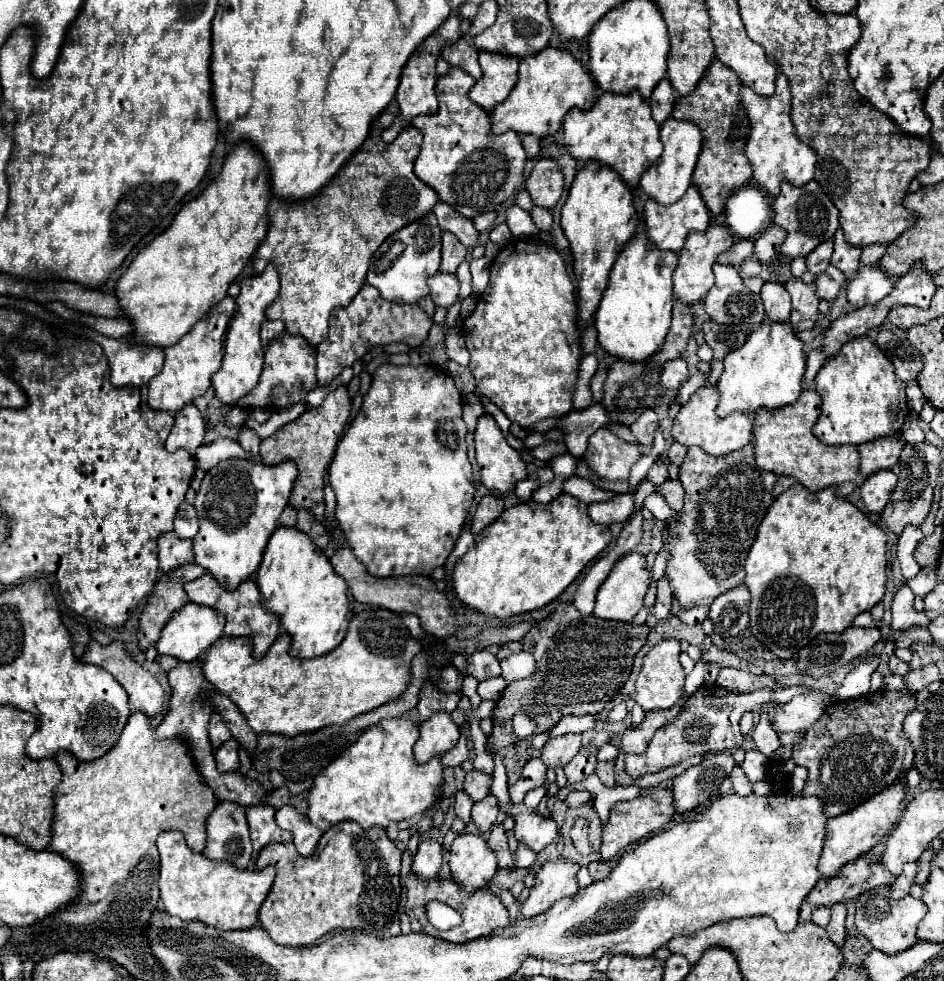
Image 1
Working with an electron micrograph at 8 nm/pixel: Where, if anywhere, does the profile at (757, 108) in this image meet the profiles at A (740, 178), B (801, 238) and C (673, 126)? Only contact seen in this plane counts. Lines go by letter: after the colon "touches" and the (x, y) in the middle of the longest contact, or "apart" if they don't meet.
A: touches (747, 135)
B: touches (791, 184)
C: apart

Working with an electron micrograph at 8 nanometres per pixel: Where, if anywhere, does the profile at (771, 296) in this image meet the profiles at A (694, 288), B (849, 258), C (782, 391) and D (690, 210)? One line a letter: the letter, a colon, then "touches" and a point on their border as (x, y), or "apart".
A: apart
B: apart
C: touches (777, 321)
D: apart

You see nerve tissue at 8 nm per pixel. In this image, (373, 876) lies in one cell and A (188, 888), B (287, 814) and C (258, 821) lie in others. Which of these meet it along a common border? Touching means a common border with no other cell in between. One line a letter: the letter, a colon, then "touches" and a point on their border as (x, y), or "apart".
A: touches (269, 889)
B: touches (302, 854)
C: touches (268, 844)

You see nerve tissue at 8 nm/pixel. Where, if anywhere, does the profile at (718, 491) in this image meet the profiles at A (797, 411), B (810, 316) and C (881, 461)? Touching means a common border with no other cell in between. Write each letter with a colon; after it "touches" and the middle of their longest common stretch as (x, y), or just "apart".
A: touches (757, 463)
B: apart
C: apart

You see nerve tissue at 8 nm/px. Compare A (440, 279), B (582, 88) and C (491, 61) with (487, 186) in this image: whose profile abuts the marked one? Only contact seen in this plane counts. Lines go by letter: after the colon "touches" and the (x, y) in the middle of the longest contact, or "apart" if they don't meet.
A: apart
B: touches (500, 134)
C: touches (475, 102)

